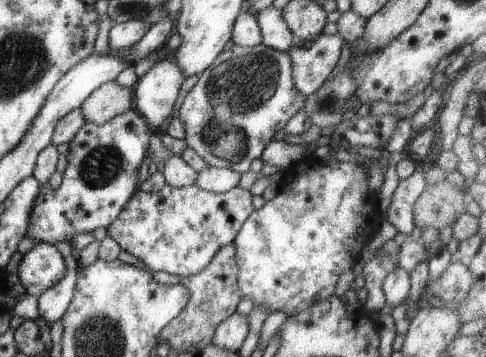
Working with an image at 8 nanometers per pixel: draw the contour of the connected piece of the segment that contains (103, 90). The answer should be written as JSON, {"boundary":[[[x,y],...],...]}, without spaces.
{"boundary":[[[109,81],[98,86],[81,104],[81,112],[85,123],[102,124],[123,112],[127,112],[134,103],[132,88],[119,86]]]}

